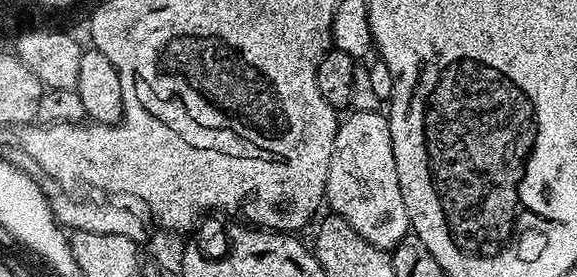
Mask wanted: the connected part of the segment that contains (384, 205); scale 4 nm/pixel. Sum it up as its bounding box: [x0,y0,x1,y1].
[326,111,411,250]

